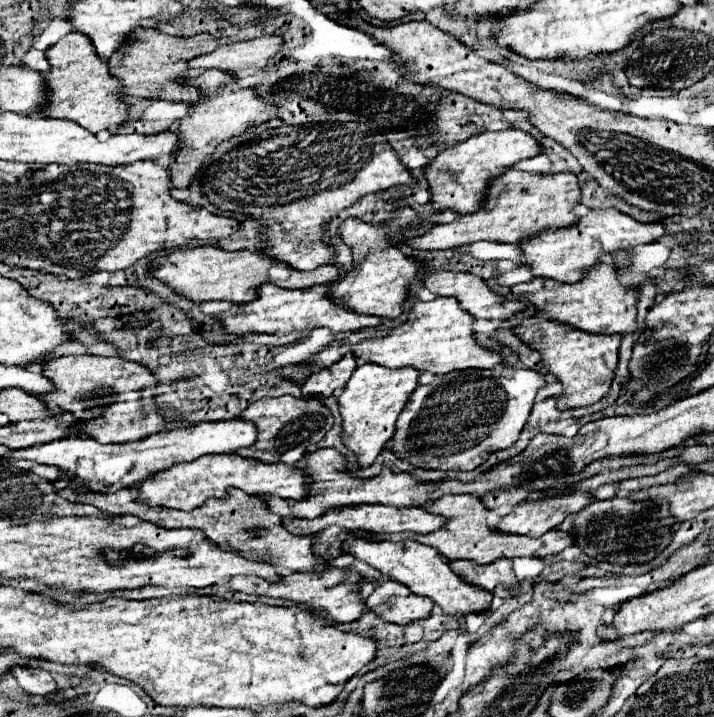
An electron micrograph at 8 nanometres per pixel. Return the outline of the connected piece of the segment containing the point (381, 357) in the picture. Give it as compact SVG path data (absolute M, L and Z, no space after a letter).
M435 297L433 301L427 301L427 303L423 301L415 303L405 323L401 323L395 329L389 329L385 337L371 339L371 329L363 329L363 331L349 335L347 339L333 341L329 347L307 357L303 363L325 369L337 363L347 353L351 353L357 359L377 363L389 369L413 367L417 371L429 371L433 375L445 375L445 373L463 371L463 369L493 369L493 367L503 365L501 353L491 353L475 343L471 321L473 317L469 317L467 311L461 311L455 299Z

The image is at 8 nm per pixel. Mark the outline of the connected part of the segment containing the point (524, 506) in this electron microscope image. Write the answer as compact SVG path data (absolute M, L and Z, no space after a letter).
M577 491L577 495L561 495L561 499L545 499L545 503L519 503L509 515L501 517L493 529L499 533L541 537L545 531L561 525L567 515L581 511L591 501L593 499L589 499L585 491Z

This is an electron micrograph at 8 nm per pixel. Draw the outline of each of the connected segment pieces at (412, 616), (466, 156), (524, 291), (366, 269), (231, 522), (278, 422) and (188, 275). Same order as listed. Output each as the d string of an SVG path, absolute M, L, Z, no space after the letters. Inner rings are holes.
M385 581L375 587L375 591L367 597L369 609L397 625L409 625L419 619L427 619L433 609L433 601L413 595L403 583L397 581Z
M519 129L481 133L463 143L447 147L441 151L429 165L425 167L425 179L431 191L431 205L435 213L443 213L447 209L457 213L473 213L485 203L485 195L495 177L503 175L509 167L519 163L521 159L529 159L541 153L537 141Z
M593 265L587 275L577 283L561 283L555 279L533 277L527 283L519 283L511 287L513 295L521 295L523 299L531 301L539 313L547 313L551 321L561 325L569 325L579 331L587 333L607 333L607 335L625 335L633 333L637 323L637 289L625 289L619 283L619 275L615 265Z
M403 195L395 199L397 215L387 225L369 225L359 219L345 219L339 225L339 237L345 241L345 245L351 247L355 267L337 283L333 283L327 291L327 297L331 297L339 307L357 311L359 315L377 315L377 317L389 317L395 319L403 313L403 305L407 301L407 285L413 277L419 275L419 261L405 257L397 247L389 247L387 237L391 231L399 227L407 227L417 223L415 211L405 203Z
M229 489L227 491L227 495L225 497L221 497L221 499L209 499L205 505L201 505L201 507L197 507L197 509L193 509L193 511L179 511L179 509L167 509L167 507L151 507L151 505L145 505L145 503L139 503L139 517L143 519L143 521L149 521L149 523L155 523L155 525L161 525L161 527L165 527L165 529L201 529L203 533L205 533L205 537L209 539L209 541L213 541L215 545L219 545L221 549L225 549L225 551L233 551L233 553L239 553L241 557L247 557L247 559L261 559L261 561L267 561L267 563L271 563L271 565L285 565L285 567L289 567L289 569L293 569L293 571L311 571L313 567L317 567L317 571L321 571L321 567L329 567L327 563L321 563L319 559L313 559L313 553L309 551L309 539L313 537L313 535L309 535L309 537L297 537L297 535L291 535L283 525L281 525L281 519L279 519L279 515L273 515L269 509L267 509L267 505L259 499L259 497L253 497L253 495L245 495L245 493L241 493L239 489ZM251 531L261 531L261 539L253 539L253 535L251 535Z
M283 395L277 399L261 399L241 411L239 419L257 427L257 441L249 449L237 451L243 459L255 459L261 463L297 463L307 451L317 449L317 443L333 425L333 415L319 399L297 399Z
M195 247L175 249L169 255L161 255L149 263L149 273L169 285L177 295L189 301L231 301L249 303L253 301L255 289L263 283L273 283L283 289L307 289L313 285L331 285L339 279L337 265L323 265L313 271L297 271L285 263L265 257L261 251L223 251L217 247Z

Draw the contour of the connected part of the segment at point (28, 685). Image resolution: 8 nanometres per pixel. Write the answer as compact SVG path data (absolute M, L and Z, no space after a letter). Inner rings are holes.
M15 667L13 669L15 679L19 685L29 691L31 695L55 695L59 691L55 679L43 671L43 669L31 669L31 667Z

